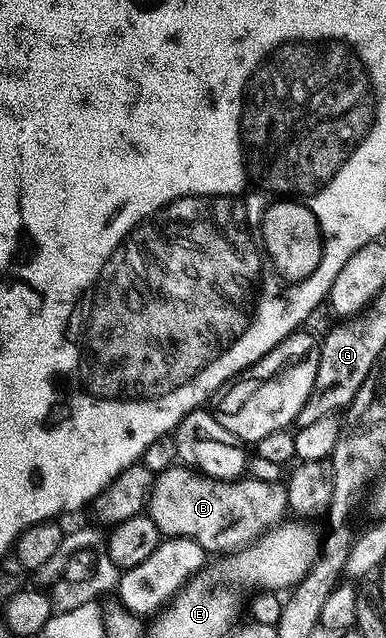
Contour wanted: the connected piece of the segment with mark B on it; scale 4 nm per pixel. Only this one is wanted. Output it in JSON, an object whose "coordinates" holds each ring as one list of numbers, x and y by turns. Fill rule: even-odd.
{"coordinates":[[171,464,157,475,148,506,163,509,163,516,170,518,169,537,195,538,208,552,233,552,287,517,287,487,249,476,233,480,209,478,185,464]]}

